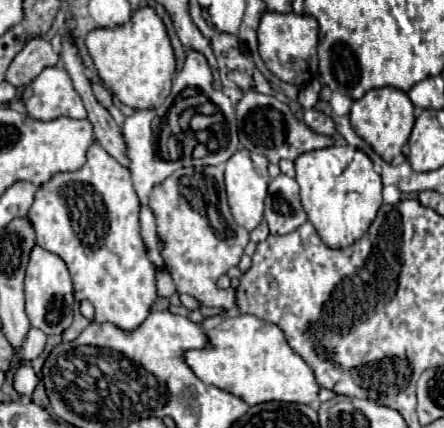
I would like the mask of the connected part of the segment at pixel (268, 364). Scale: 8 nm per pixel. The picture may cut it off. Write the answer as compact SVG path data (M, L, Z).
M237 315L237 317L205 317L199 327L207 335L207 345L201 349L189 349L185 351L185 363L187 367L207 385L215 385L227 393L233 393L241 397L247 405L265 403L265 401L287 401L287 403L313 403L317 401L319 385L315 383L315 375L311 375L311 369L299 355L287 347L287 341L283 339L283 333L273 323L263 323L261 319L255 319L253 315Z

